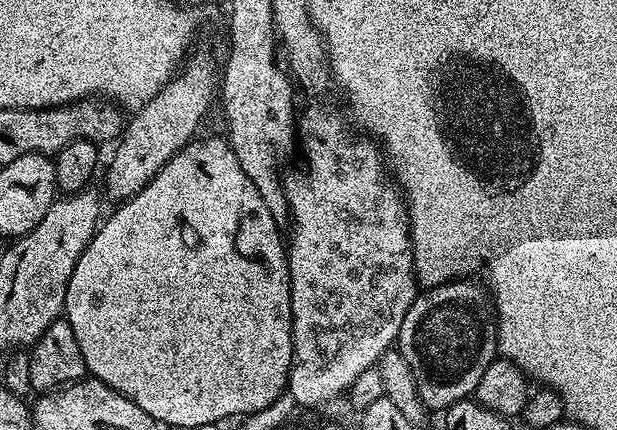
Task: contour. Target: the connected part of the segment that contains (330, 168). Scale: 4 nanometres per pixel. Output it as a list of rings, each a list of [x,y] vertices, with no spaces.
[[[309,109],[305,113],[305,122],[302,120],[299,125],[299,133],[303,138],[303,145],[305,141],[305,165],[309,168],[309,173],[297,173],[293,178],[284,182],[285,198],[289,204],[289,221],[293,230],[287,233],[287,252],[289,255],[289,274],[291,275],[291,315],[293,316],[293,365],[289,368],[289,383],[287,392],[292,395],[294,402],[298,406],[306,405],[309,409],[317,409],[320,405],[329,405],[336,397],[343,398],[350,392],[353,384],[363,374],[363,371],[374,368],[380,362],[381,356],[387,352],[388,349],[394,348],[397,336],[399,335],[399,327],[403,327],[403,315],[407,315],[407,307],[411,307],[411,303],[416,299],[419,292],[419,282],[417,280],[417,273],[413,269],[413,240],[409,238],[409,206],[405,204],[404,196],[401,192],[400,185],[391,176],[390,170],[387,168],[387,162],[383,156],[383,150],[376,140],[365,139],[369,141],[353,141],[353,133],[349,130],[350,122],[340,117],[333,109]]]

